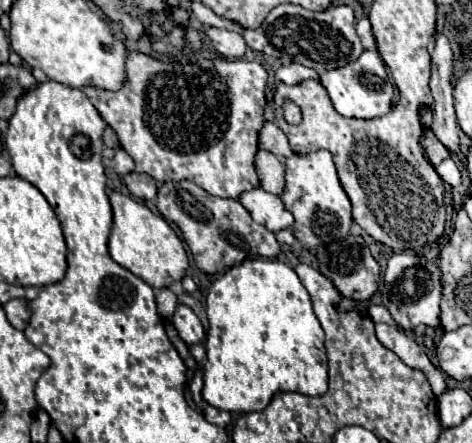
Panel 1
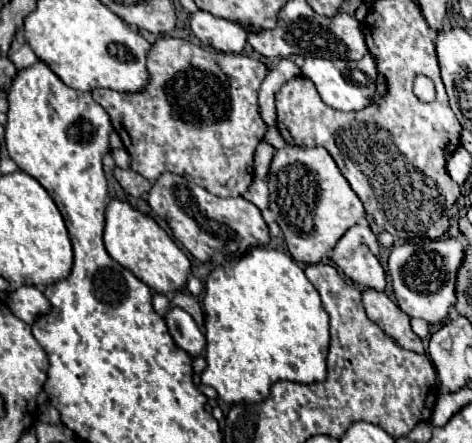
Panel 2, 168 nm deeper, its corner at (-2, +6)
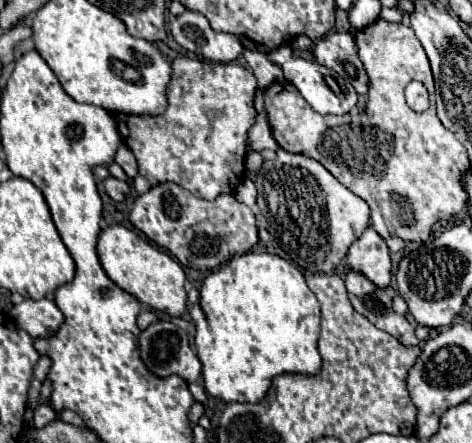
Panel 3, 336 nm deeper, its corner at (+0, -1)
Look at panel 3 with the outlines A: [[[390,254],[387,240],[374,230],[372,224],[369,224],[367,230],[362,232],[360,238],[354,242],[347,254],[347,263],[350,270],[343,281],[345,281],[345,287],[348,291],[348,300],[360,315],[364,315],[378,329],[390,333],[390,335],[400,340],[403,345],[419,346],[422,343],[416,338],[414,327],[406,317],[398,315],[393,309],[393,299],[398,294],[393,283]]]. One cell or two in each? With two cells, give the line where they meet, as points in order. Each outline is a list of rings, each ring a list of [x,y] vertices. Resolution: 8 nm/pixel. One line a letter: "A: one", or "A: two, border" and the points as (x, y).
A: two, border (350, 270), (357, 270), (365, 274), (380, 287), (392, 283)

